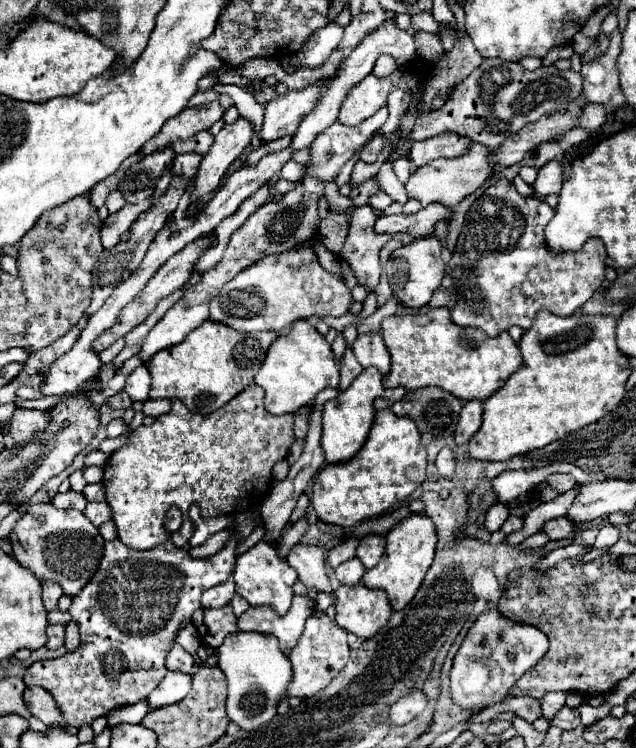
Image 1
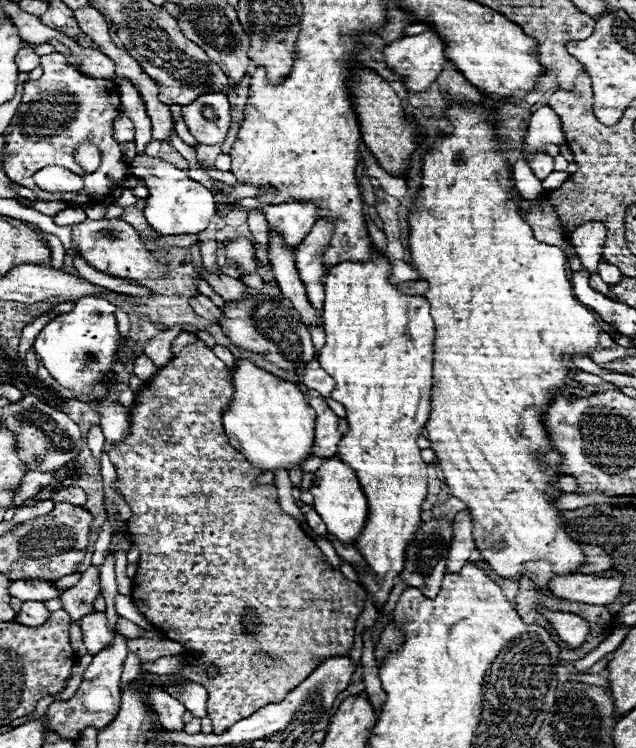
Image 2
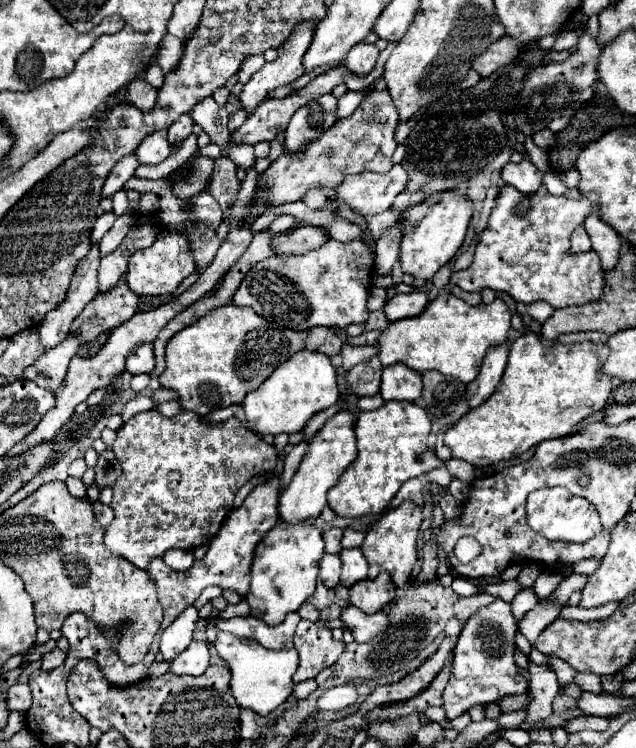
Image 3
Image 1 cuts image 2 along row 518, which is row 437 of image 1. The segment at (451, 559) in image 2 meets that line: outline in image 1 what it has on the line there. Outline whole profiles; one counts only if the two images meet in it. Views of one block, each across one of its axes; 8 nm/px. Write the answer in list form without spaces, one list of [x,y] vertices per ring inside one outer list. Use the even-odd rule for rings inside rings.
[[[470,400],[464,402],[462,412],[460,412],[460,420],[458,420],[458,428],[454,434],[454,440],[458,446],[466,444],[480,428],[482,424],[482,402],[478,400]]]

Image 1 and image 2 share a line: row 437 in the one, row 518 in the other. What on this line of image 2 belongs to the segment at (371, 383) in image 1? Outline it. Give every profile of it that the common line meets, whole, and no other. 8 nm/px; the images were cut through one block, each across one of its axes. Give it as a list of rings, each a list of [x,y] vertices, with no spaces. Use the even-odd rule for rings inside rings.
[[[334,456],[314,472],[310,492],[314,494],[312,506],[320,514],[320,518],[326,522],[328,534],[336,536],[342,544],[354,544],[354,540],[364,530],[364,524],[368,518],[368,502],[366,502],[366,496],[358,484],[354,470]]]

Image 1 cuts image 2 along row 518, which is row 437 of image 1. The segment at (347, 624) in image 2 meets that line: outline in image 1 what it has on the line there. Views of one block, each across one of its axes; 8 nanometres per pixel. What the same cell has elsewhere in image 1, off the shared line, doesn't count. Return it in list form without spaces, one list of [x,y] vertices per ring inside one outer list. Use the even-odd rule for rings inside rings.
[[[248,384],[248,388],[244,388],[236,400],[230,400],[222,410],[212,412],[208,418],[188,412],[180,400],[172,400],[170,412],[158,416],[152,426],[138,426],[132,430],[128,442],[116,450],[104,466],[102,482],[106,488],[106,502],[112,508],[118,538],[132,550],[148,550],[164,544],[170,538],[182,548],[188,544],[194,532],[194,522],[190,518],[192,504],[200,508],[202,518],[218,514],[234,516],[236,512],[260,506],[264,496],[270,492],[272,466],[288,456],[294,440],[294,414],[270,414],[264,408],[264,390],[256,384]],[[170,506],[178,506],[182,510],[182,528],[172,536],[164,530],[164,516]]]

